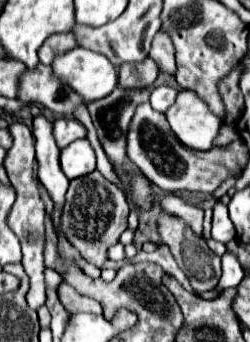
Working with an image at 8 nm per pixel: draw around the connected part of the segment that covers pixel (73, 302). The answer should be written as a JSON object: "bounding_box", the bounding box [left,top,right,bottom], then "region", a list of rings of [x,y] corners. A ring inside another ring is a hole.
{"bounding_box":[59,282,101,314],"region":[[[63,282],[59,286],[59,300],[61,304],[71,310],[71,312],[93,312],[93,314],[101,314],[101,304],[87,298],[87,296],[81,296],[75,292],[75,288],[71,288],[67,282]]]}

